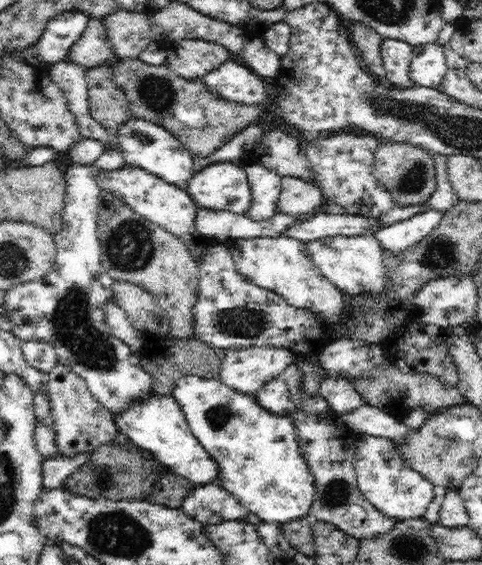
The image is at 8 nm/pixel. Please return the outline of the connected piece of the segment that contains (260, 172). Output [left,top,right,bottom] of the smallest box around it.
[240,161,282,220]

